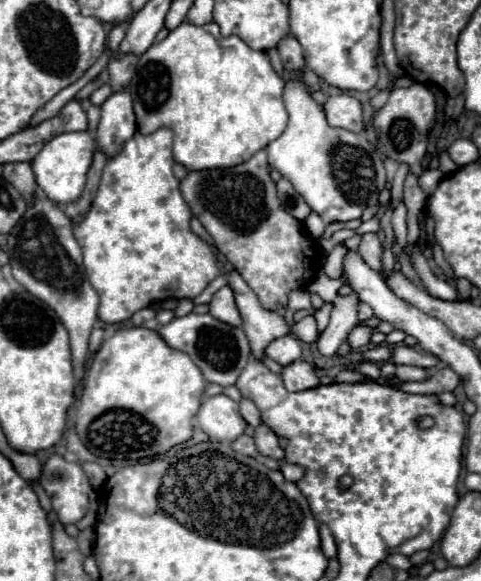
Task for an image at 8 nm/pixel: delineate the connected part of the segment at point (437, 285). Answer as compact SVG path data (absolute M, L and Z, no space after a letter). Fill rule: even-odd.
M419 247L413 249L411 263L413 263L415 271L419 273L423 285L427 287L427 291L429 291L433 297L445 299L445 301L455 301L455 299L457 299L457 289L455 289L451 283L447 283L447 281L443 281L443 279L439 279L439 277L433 275L433 271L431 271L431 267L427 265L427 259L423 257L423 253L421 253Z

